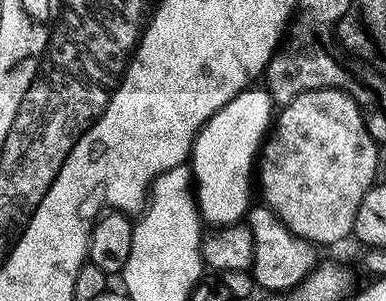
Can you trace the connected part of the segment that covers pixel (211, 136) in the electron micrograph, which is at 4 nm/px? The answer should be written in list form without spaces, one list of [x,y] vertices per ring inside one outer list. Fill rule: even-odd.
[[[267,89],[243,90],[226,104],[198,132],[192,145],[190,165],[200,217],[209,227],[232,226],[247,215],[254,199],[254,171],[260,147],[274,121],[274,103]]]

